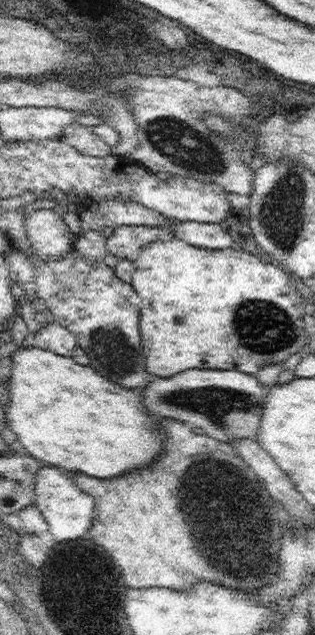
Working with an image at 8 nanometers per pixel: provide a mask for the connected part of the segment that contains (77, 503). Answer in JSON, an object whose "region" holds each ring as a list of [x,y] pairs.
{"region":[[[44,465],[35,475],[35,499],[33,505],[38,507],[53,534],[56,543],[75,541],[86,537],[95,519],[95,502],[92,495],[81,491],[74,480],[74,473],[65,473],[54,465]]]}

